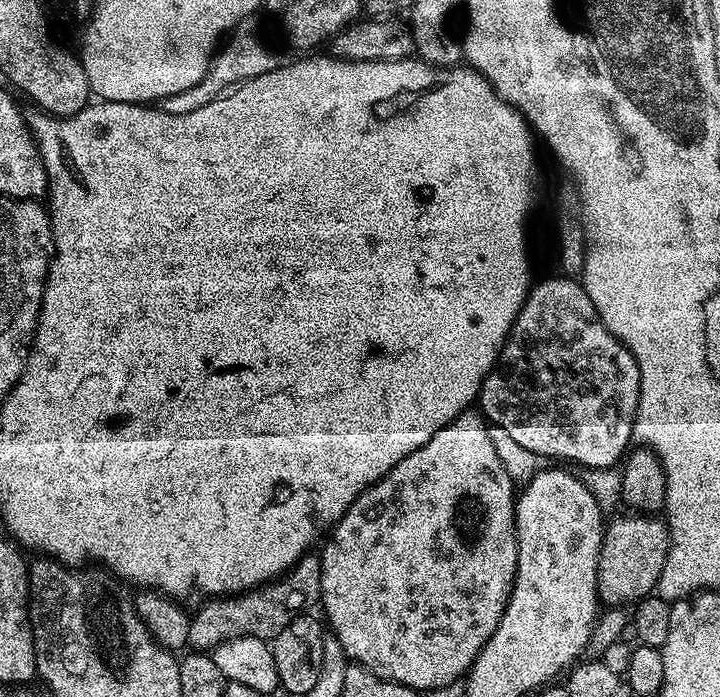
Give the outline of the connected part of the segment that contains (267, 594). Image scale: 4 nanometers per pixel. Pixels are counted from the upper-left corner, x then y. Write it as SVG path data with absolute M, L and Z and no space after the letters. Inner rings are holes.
M305 554L298 563L289 568L287 573L275 580L268 581L258 588L249 588L247 592L238 592L226 596L208 598L197 612L191 613L189 624L189 649L211 653L222 642L230 642L234 638L249 636L269 642L276 639L294 617L305 611L307 604L316 604L322 590L322 566L320 556Z

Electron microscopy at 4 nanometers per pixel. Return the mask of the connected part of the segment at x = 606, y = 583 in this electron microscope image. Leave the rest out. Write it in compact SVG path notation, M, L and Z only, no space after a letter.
M626 512L626 515L620 516L612 521L612 519L607 523L604 532L603 544L600 547L600 554L599 554L599 568L598 568L598 586L597 586L597 596L600 597L600 601L603 605L607 607L621 607L630 604L637 603L638 601L642 600L645 596L651 595L655 589L658 578L661 577L662 568L665 566L666 562L666 554L668 553L669 546L671 544L671 540L668 534L668 527L667 523L660 519L659 517L650 515L650 514L639 514L636 512Z

